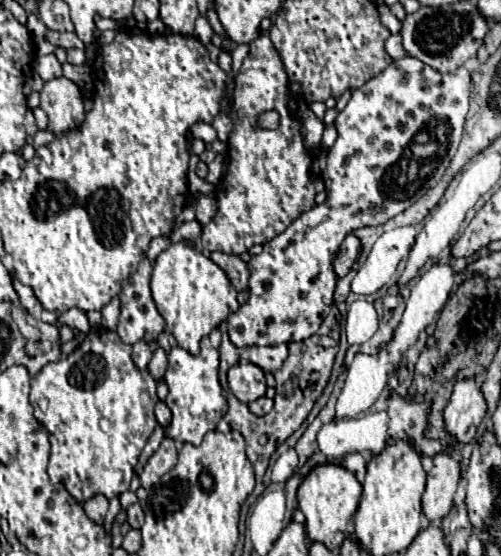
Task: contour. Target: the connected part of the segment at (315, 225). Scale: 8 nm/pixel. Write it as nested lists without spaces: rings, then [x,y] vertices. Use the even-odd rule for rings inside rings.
[[[404,56],[394,60],[378,78],[372,78],[362,88],[352,92],[346,108],[336,116],[336,144],[328,152],[328,166],[322,174],[326,200],[306,214],[298,216],[284,232],[264,244],[264,252],[252,256],[250,266],[250,296],[244,306],[228,316],[228,334],[238,348],[246,346],[276,346],[302,342],[318,332],[322,320],[330,314],[332,294],[336,288],[334,256],[344,238],[364,226],[380,226],[416,204],[444,176],[454,158],[464,120],[470,108],[470,72],[462,66],[456,74],[438,74],[416,58]]]

